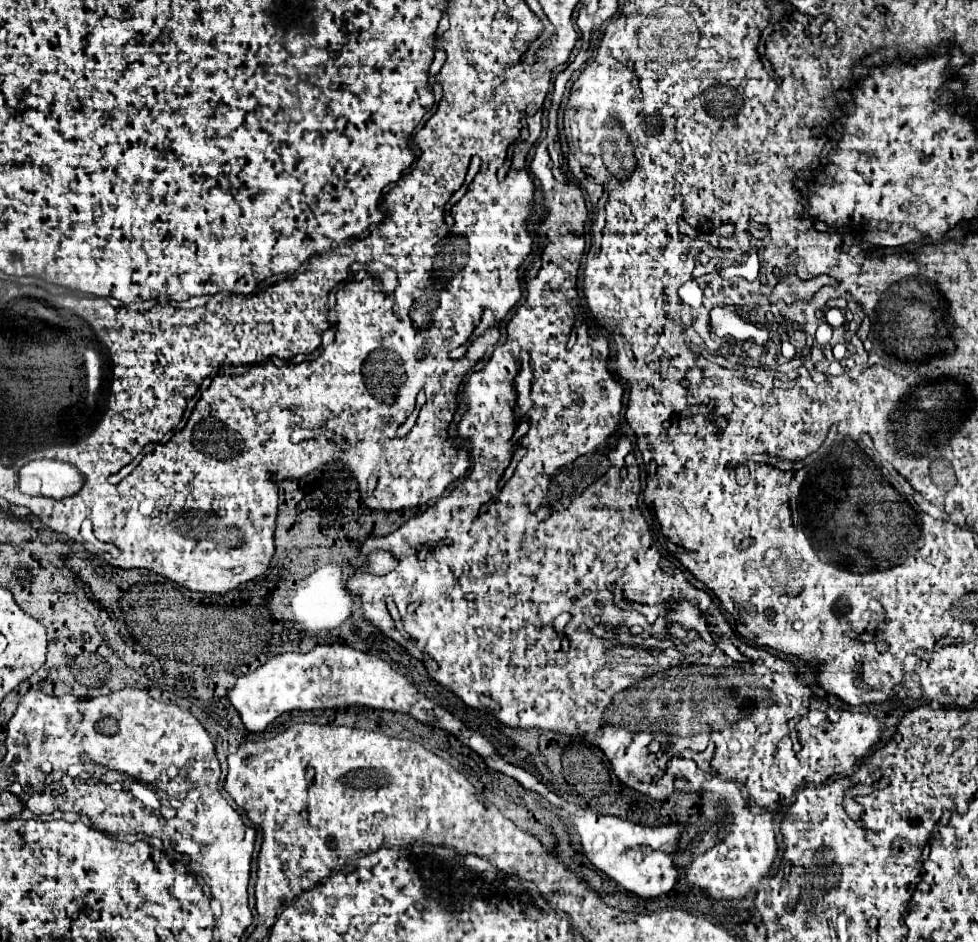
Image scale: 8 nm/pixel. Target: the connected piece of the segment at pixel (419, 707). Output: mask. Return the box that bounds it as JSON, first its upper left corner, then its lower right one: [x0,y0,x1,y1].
[227,645,463,735]

